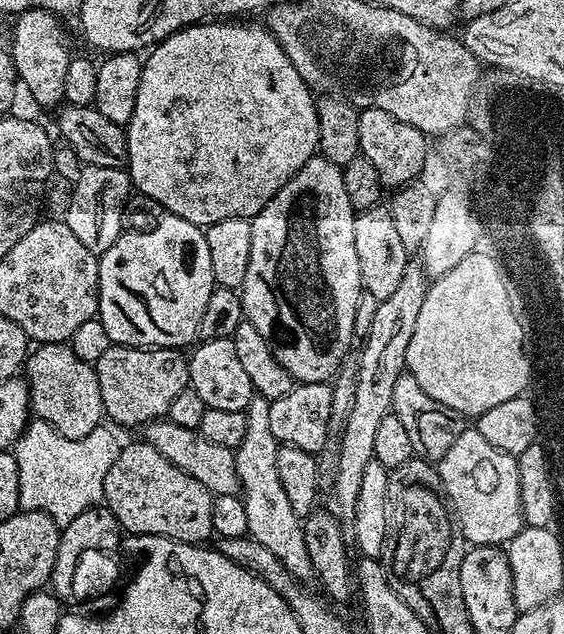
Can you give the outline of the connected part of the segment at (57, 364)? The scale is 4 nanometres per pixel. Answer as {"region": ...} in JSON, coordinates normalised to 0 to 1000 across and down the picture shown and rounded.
{"region":[[[103,538],[64,543],[48,558],[46,588],[44,606],[55,625],[53,650],[67,662],[92,670],[115,692],[140,694],[179,670],[186,653],[179,629],[179,604],[172,604],[167,574],[137,566],[137,560],[129,560],[124,543]]]}

